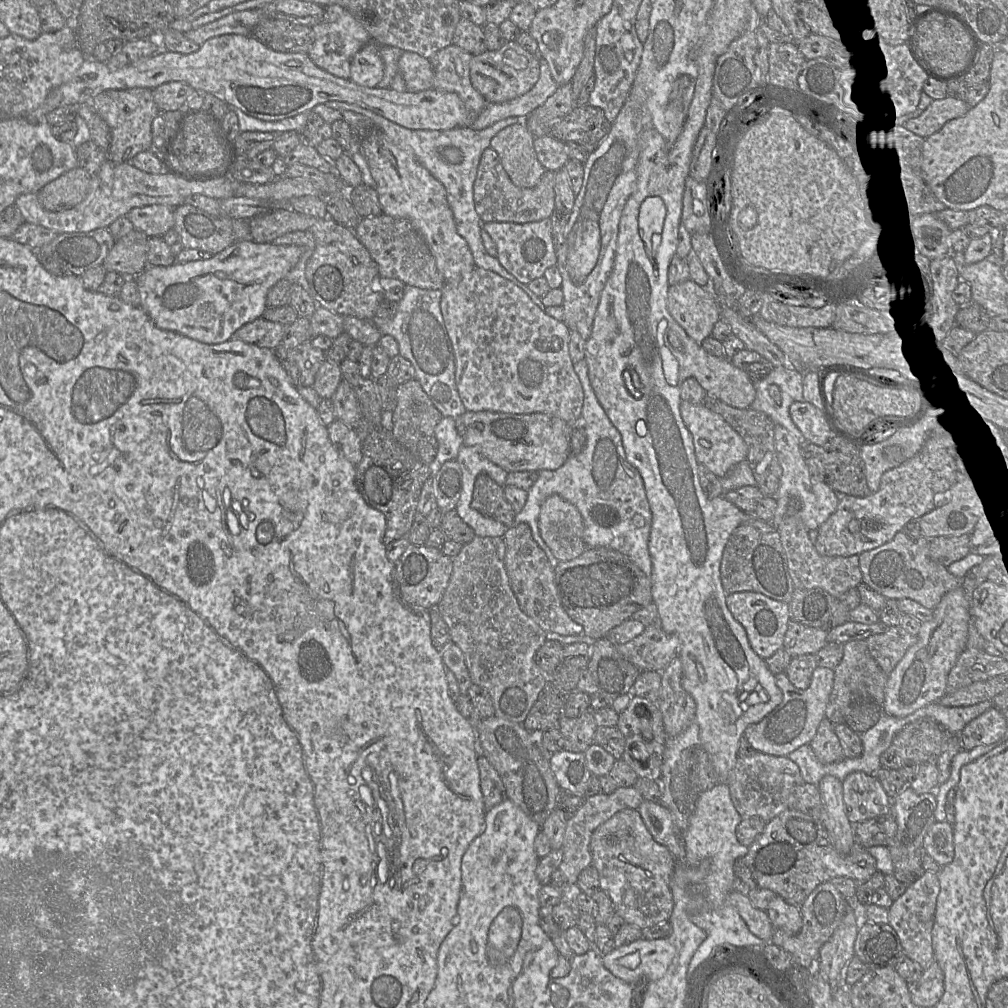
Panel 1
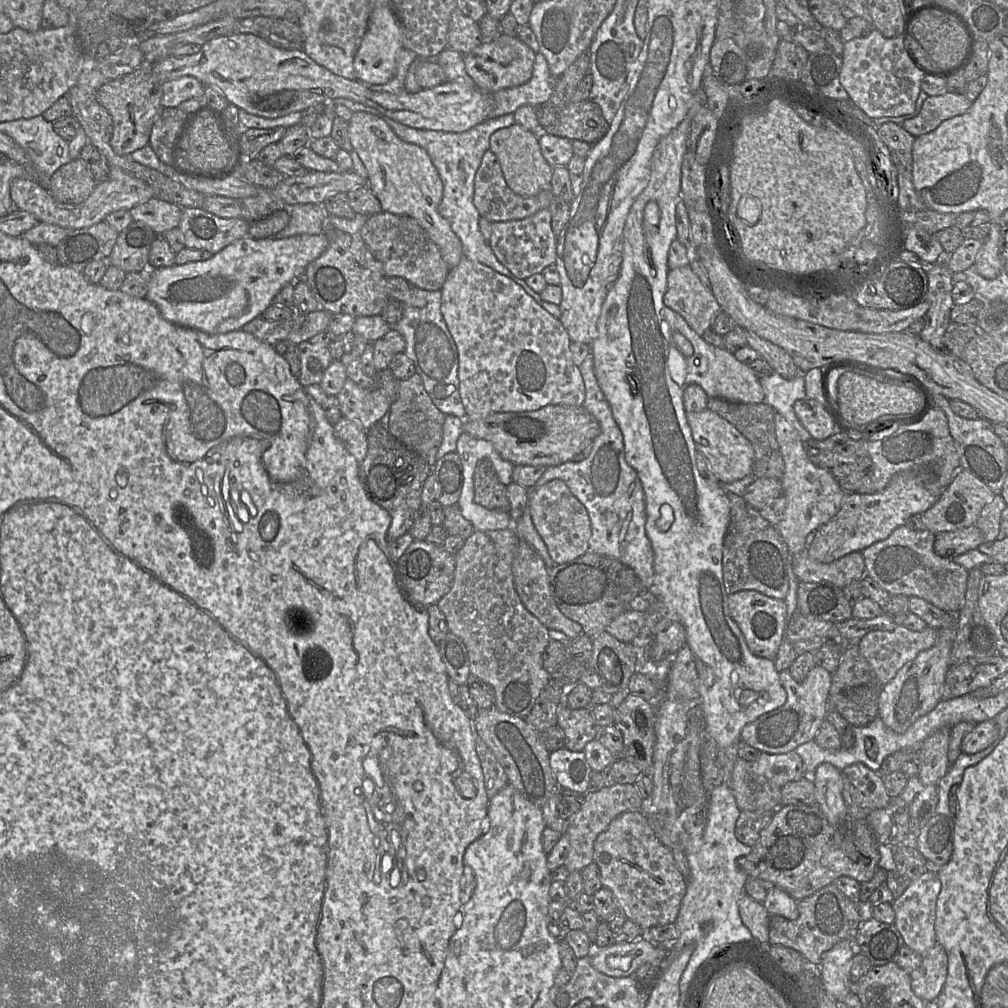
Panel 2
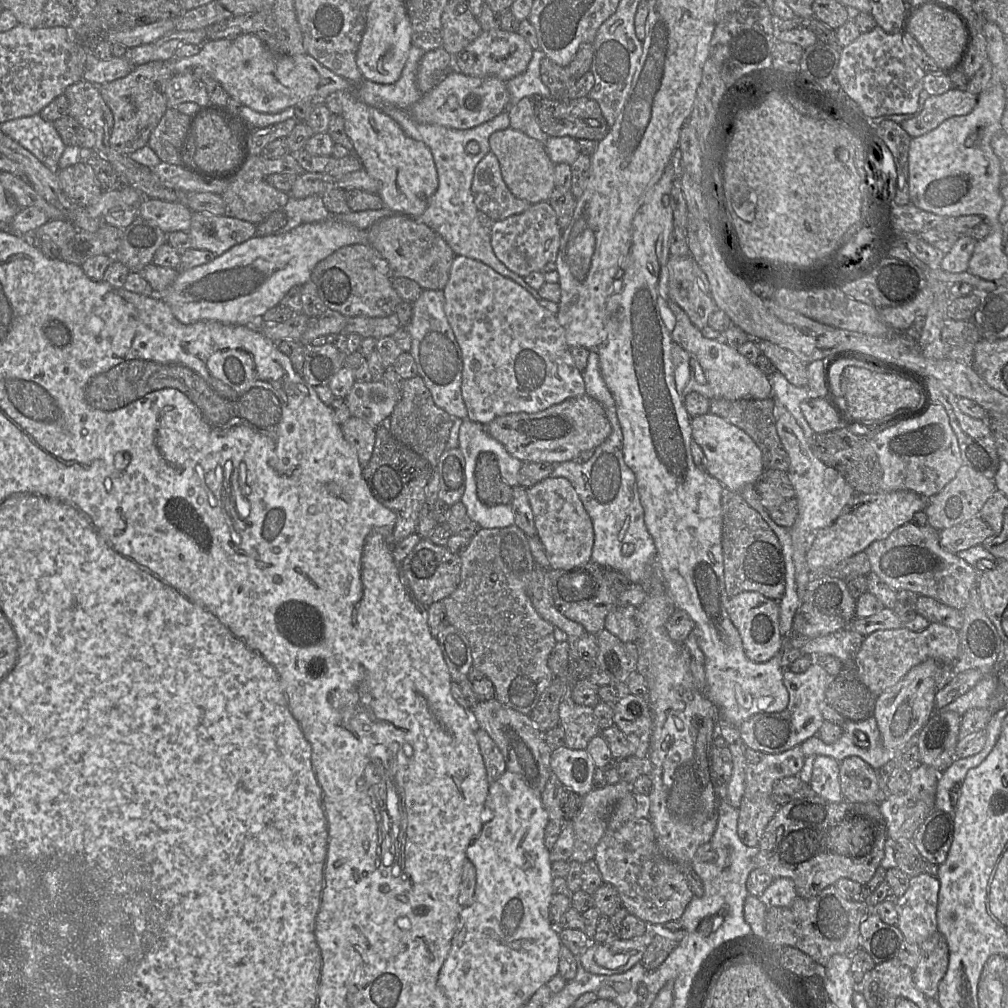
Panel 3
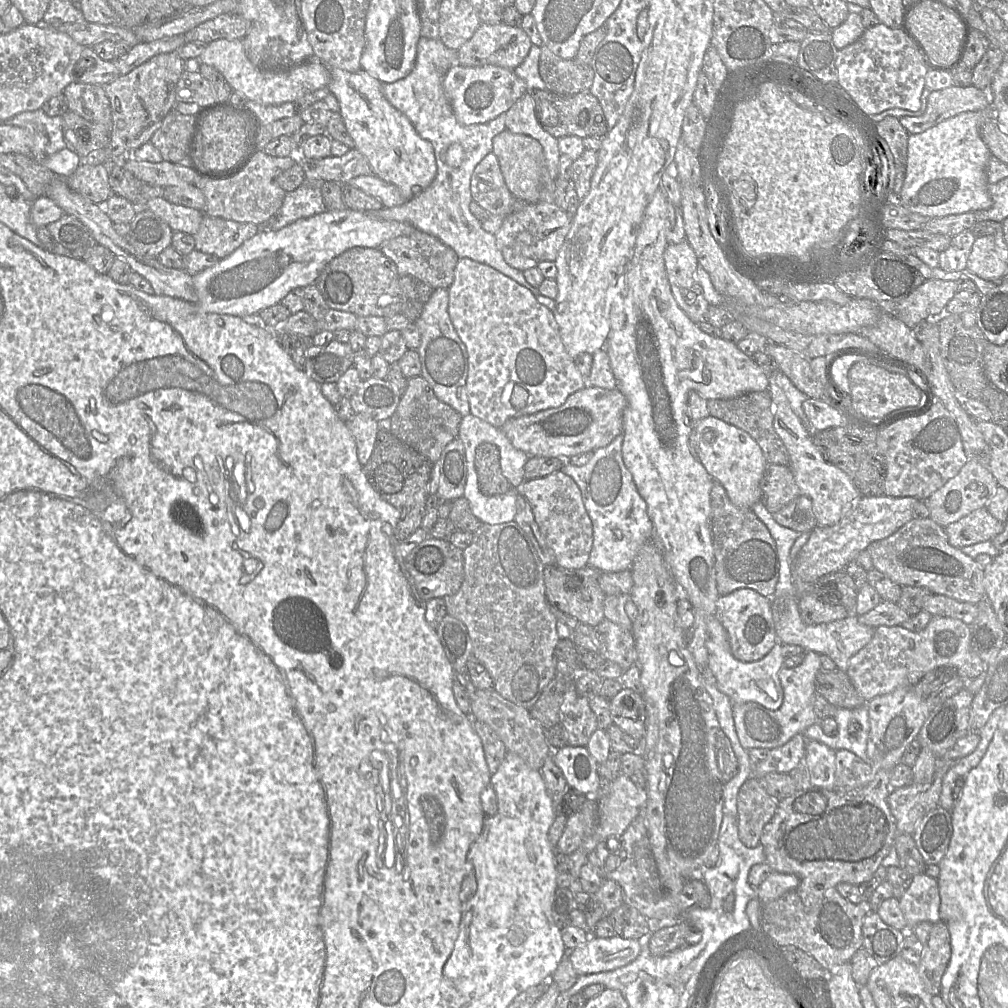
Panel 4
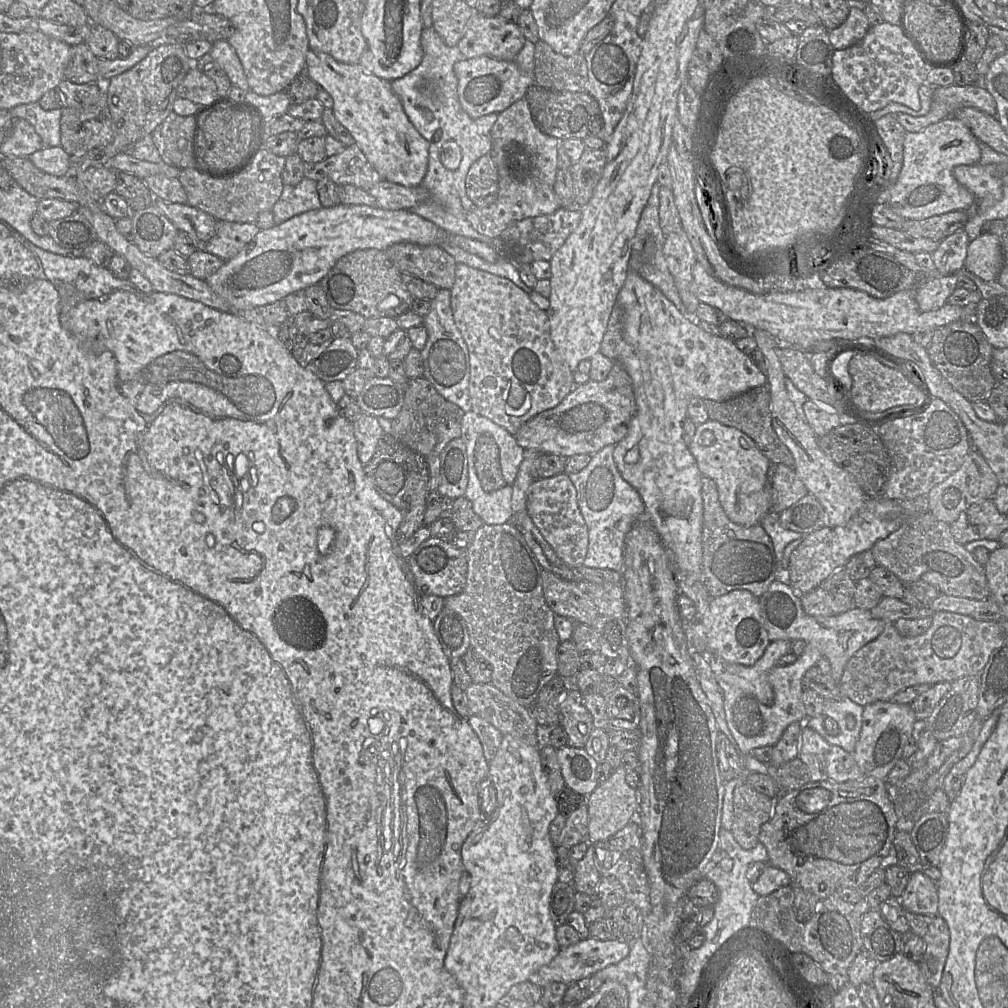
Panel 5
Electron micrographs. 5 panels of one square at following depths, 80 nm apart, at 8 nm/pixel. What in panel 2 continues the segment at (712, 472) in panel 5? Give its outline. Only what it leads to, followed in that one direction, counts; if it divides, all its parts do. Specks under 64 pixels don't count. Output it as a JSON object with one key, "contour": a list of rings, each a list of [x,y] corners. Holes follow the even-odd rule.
{"contour":[[[708,409],[701,412],[687,412],[686,417],[697,451],[706,457],[710,469],[721,484],[729,484],[752,474],[754,449],[734,425]]]}

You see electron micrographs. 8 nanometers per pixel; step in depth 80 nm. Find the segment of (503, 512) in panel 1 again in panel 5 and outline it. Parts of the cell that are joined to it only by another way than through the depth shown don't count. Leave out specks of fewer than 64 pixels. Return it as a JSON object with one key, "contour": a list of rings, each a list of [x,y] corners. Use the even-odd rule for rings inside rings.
{"contour":[[[479,436],[473,449],[474,467],[485,492],[506,486],[500,465],[498,444],[491,436]]]}

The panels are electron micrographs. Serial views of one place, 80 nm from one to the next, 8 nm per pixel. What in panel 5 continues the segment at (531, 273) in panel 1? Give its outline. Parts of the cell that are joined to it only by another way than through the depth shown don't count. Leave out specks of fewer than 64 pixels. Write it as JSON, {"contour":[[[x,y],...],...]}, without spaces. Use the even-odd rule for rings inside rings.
{"contour":[[[560,207],[554,213],[528,217],[511,223],[496,240],[502,244],[504,256],[515,266],[531,265],[536,260],[550,261],[554,253],[564,244],[578,226],[581,210]]]}

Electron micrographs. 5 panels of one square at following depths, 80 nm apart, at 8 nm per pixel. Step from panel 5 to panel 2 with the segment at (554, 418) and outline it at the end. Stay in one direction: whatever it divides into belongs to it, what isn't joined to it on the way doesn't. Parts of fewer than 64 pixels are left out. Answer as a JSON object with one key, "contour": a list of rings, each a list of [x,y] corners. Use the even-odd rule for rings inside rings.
{"contour":[[[547,405],[525,412],[498,412],[481,419],[465,419],[463,429],[475,438],[491,442],[504,459],[515,466],[558,466],[572,461],[600,434],[597,420],[583,406]]]}

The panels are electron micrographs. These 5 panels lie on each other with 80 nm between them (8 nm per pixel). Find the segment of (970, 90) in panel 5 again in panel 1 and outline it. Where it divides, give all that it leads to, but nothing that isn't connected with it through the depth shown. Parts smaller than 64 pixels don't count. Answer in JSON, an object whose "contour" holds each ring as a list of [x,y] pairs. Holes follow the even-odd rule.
{"contour":[[[948,95],[933,99],[925,109],[903,119],[900,124],[913,134],[926,138],[940,130],[949,120],[966,114],[969,109],[964,99]]]}

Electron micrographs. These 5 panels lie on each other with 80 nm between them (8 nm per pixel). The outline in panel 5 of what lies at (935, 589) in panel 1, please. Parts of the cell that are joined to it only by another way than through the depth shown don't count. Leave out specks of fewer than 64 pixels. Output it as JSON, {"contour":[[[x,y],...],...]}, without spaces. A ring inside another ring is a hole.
{"contour":[[[931,513],[906,516],[899,529],[886,538],[877,541],[871,548],[877,566],[886,568],[902,583],[924,582],[934,586],[941,594],[973,600],[990,596],[985,567],[979,564],[964,545],[957,543],[950,531],[950,524],[937,520]]]}

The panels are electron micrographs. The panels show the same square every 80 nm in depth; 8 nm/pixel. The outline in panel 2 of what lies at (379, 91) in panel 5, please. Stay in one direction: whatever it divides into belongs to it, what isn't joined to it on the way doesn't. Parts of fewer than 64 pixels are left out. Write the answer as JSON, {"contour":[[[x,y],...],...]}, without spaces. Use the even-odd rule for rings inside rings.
{"contour":[[[354,112],[348,121],[353,150],[357,152],[367,172],[367,184],[380,201],[382,210],[414,218],[439,247],[450,269],[464,257],[462,243],[450,223],[438,212],[443,196],[441,178],[428,153],[420,146],[401,140],[381,117],[368,112]]]}

